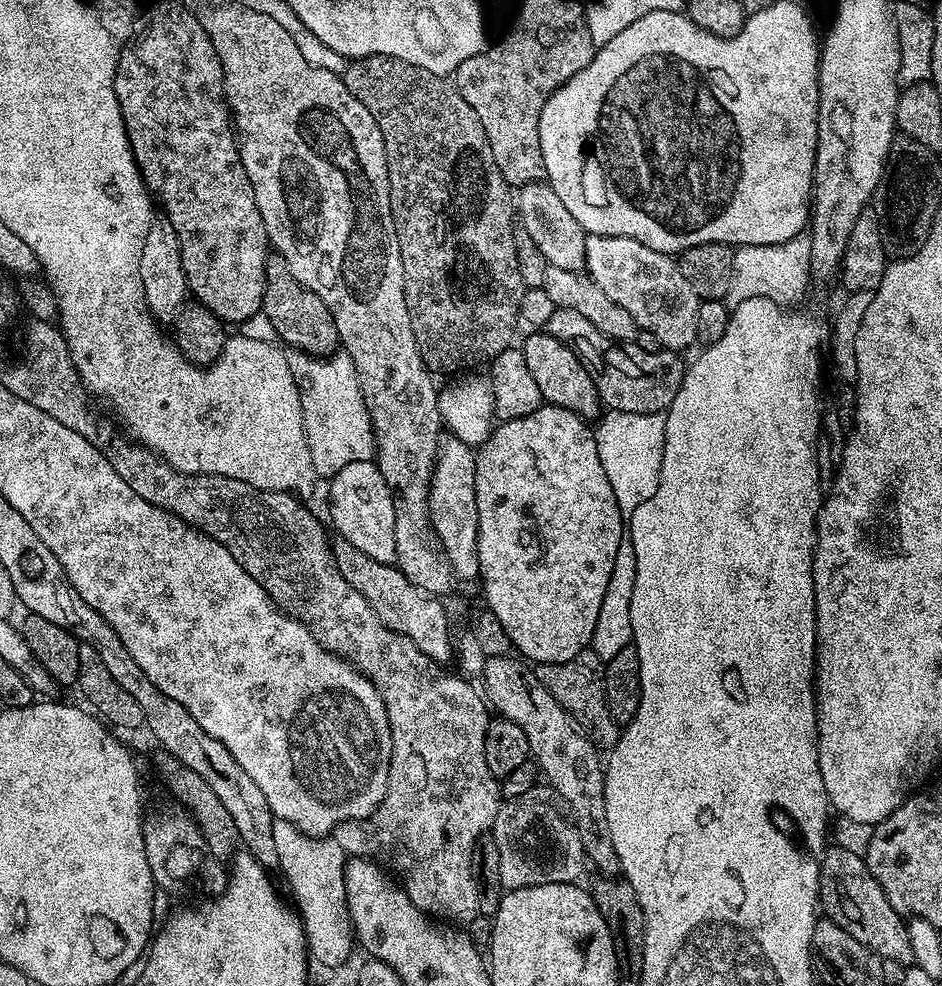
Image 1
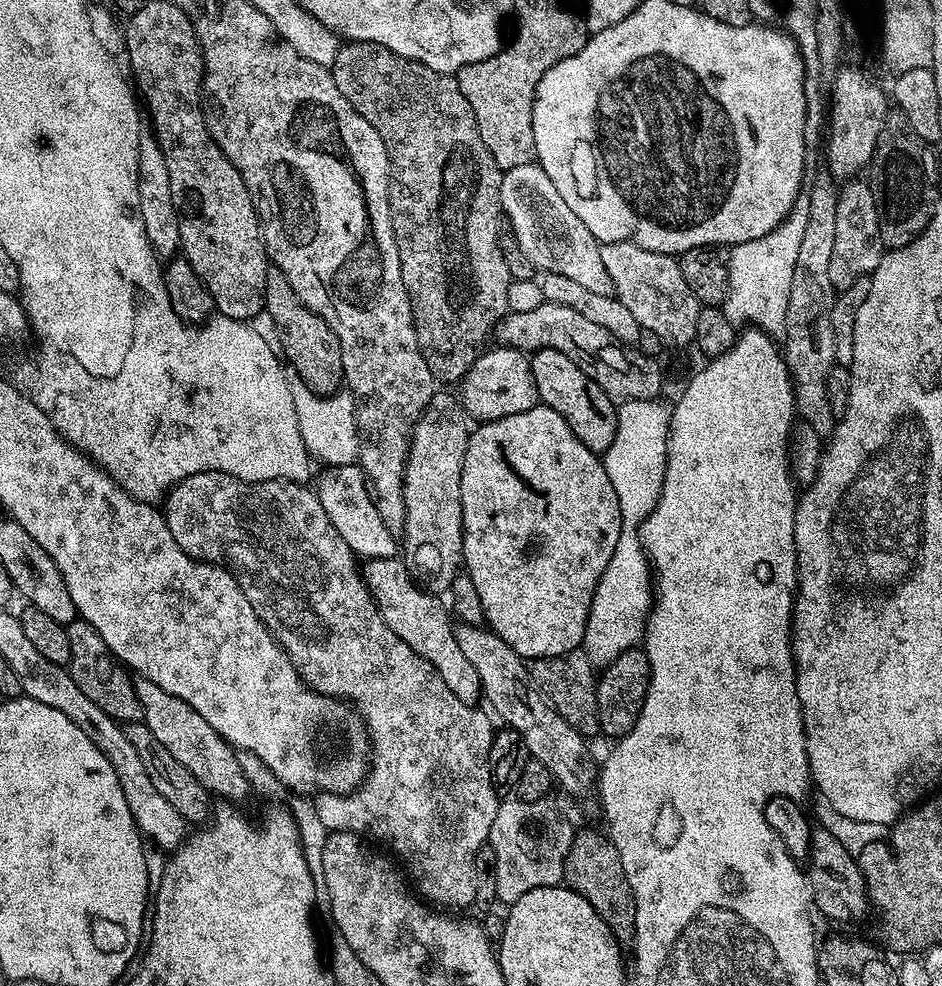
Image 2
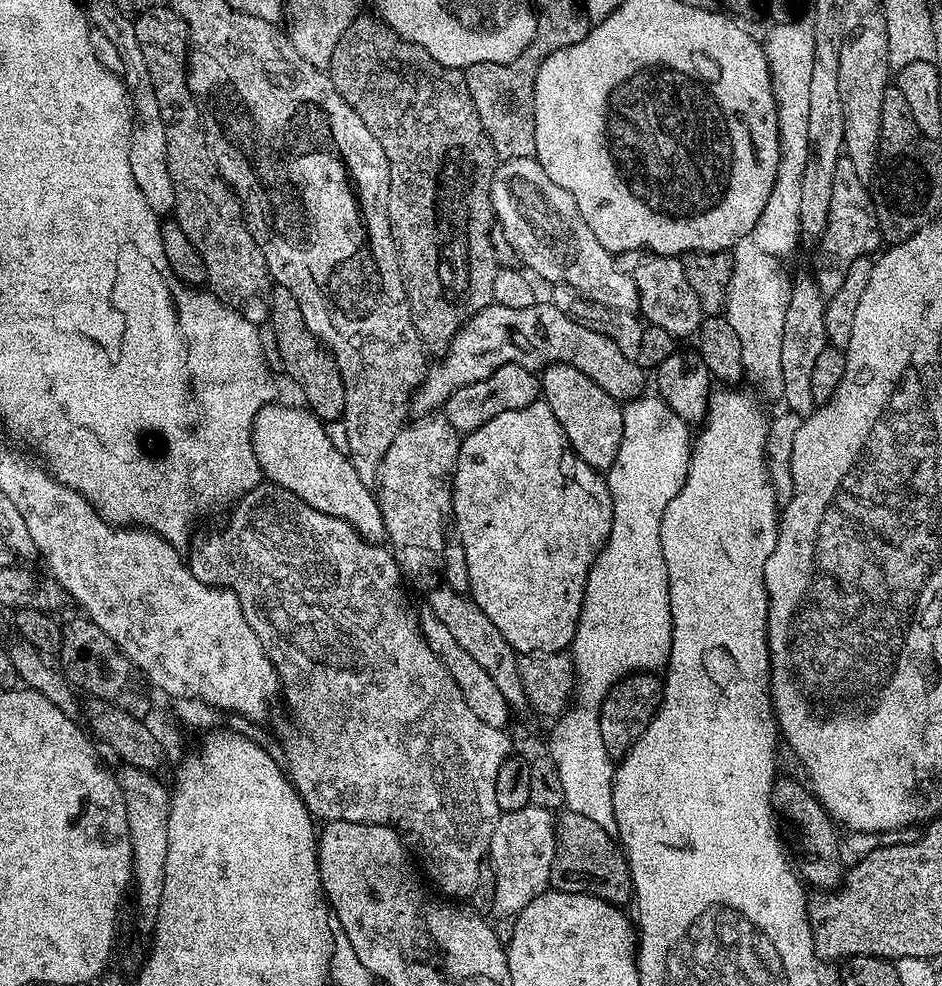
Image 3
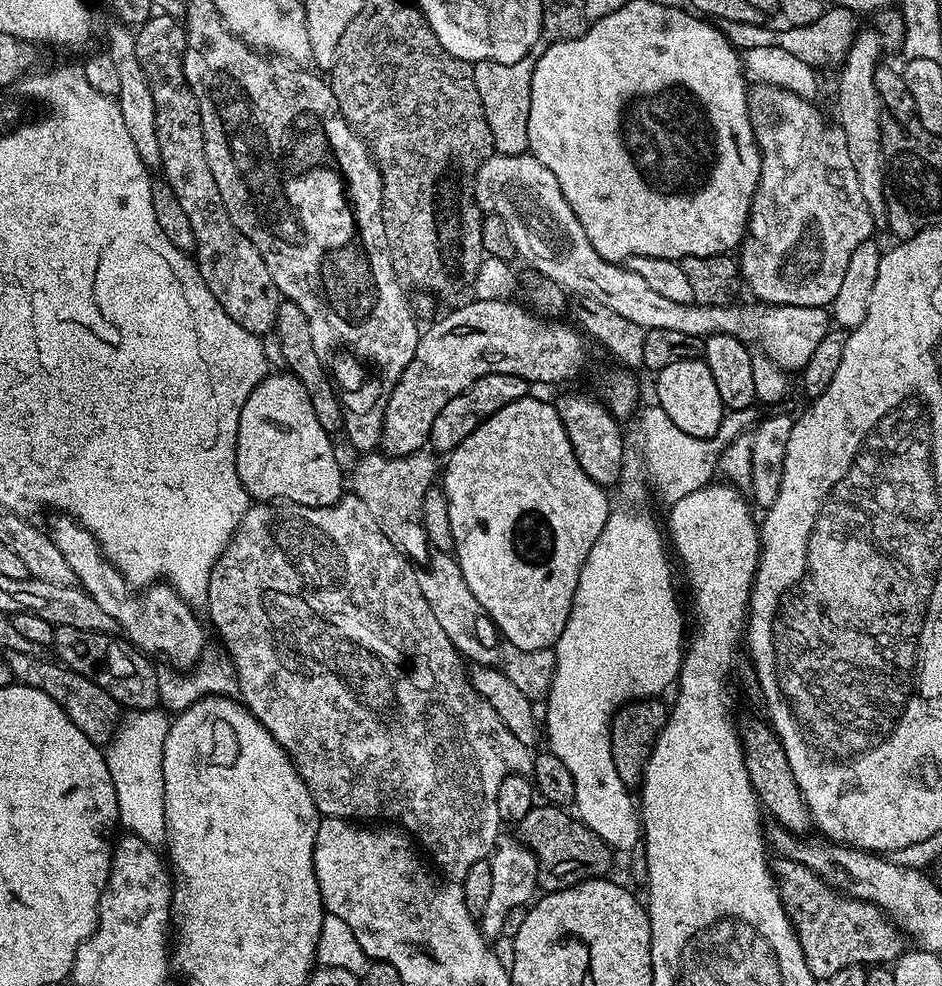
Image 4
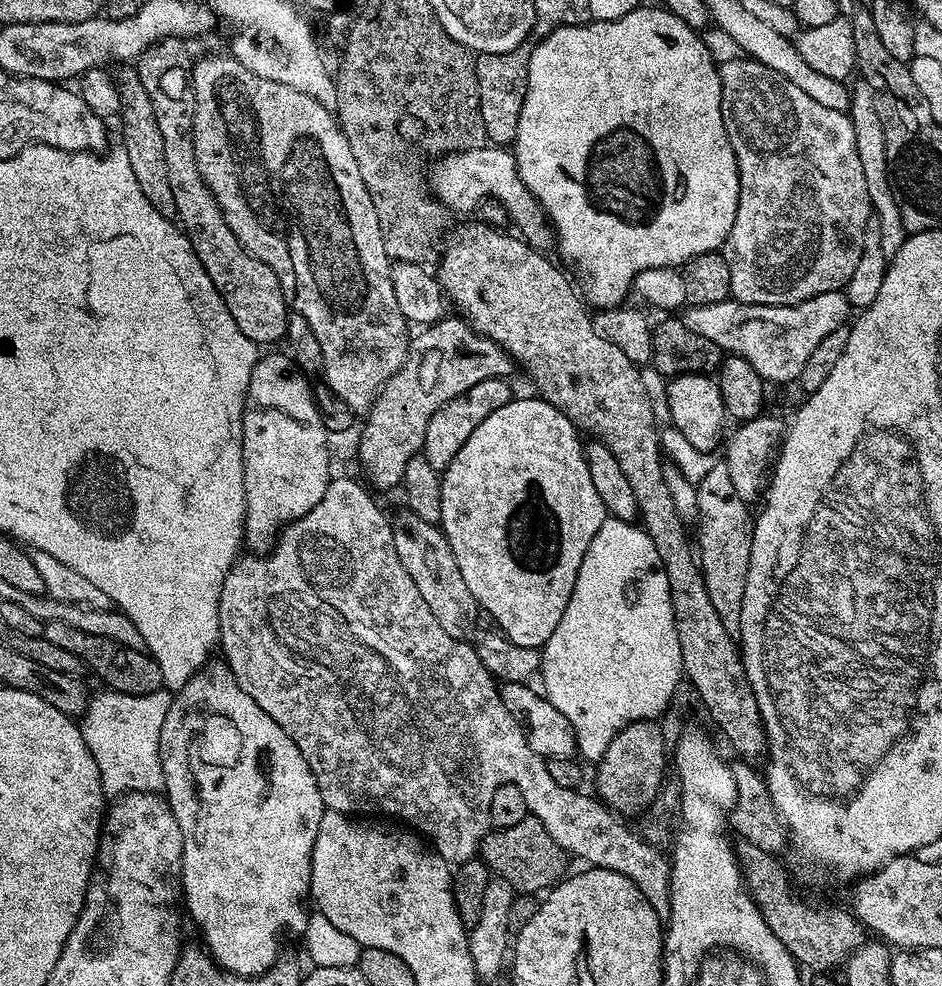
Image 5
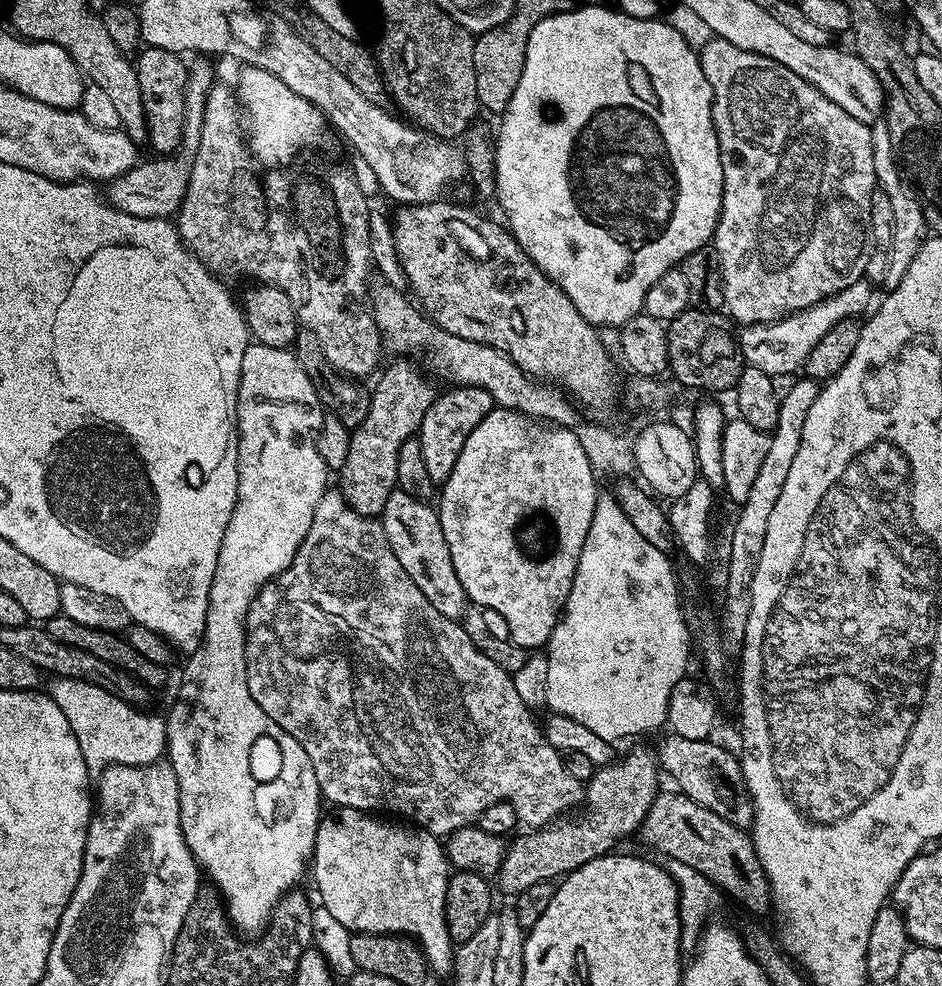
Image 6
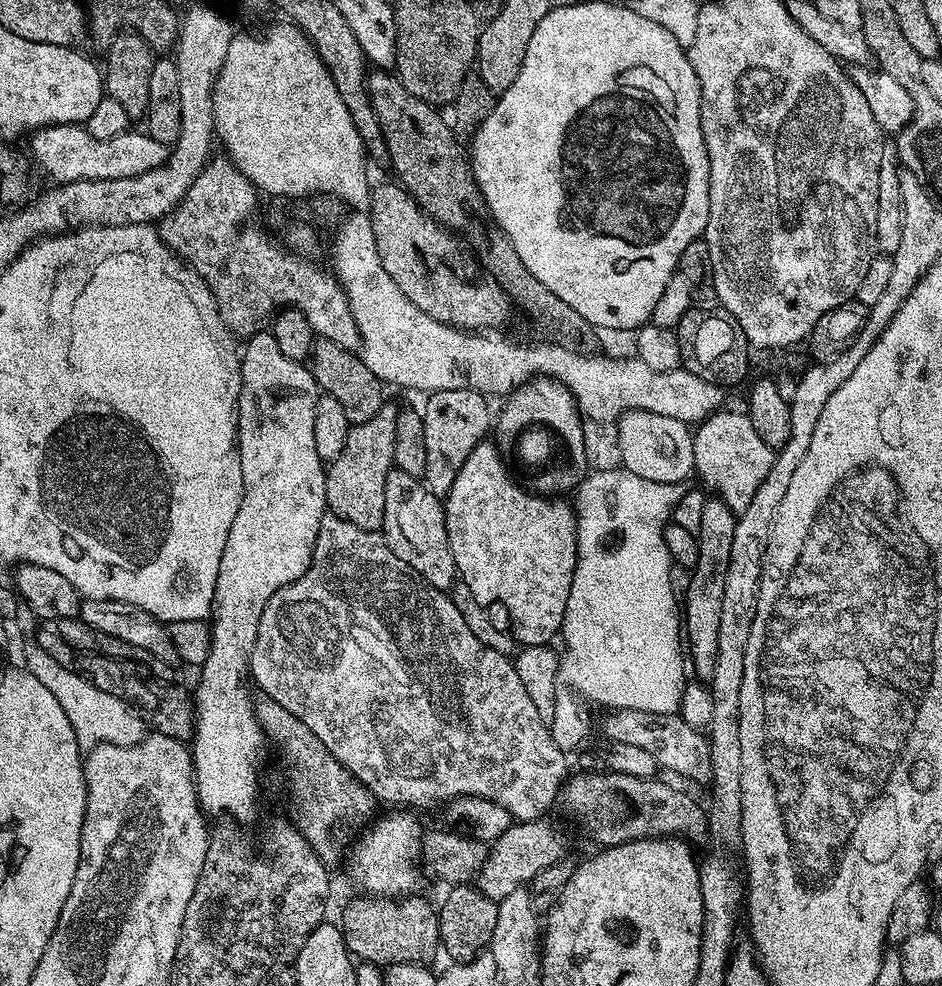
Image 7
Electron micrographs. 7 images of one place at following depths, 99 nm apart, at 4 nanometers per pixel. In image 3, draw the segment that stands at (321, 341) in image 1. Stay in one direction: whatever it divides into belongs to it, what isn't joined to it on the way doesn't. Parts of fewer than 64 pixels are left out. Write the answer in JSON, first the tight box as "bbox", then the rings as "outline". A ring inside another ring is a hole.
{"bbox":[267,284,346,422],"outline":[[[276,284],[273,287],[267,323],[272,324],[278,340],[276,356],[284,363],[285,374],[300,387],[305,400],[303,403],[308,411],[314,413],[321,422],[339,421],[346,410],[346,390],[342,374],[331,352],[312,333],[310,326],[306,326],[306,318],[302,318],[302,306],[298,306],[298,298],[294,298],[294,294],[286,290],[286,286]]]}

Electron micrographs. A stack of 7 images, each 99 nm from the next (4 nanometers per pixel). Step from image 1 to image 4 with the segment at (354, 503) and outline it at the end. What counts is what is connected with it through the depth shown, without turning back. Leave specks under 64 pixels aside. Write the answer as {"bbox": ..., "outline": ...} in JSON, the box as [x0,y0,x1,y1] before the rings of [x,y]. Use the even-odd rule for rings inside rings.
{"bbox":[236,370,346,508],"outline":[[[287,370],[273,371],[265,375],[258,386],[254,386],[250,398],[246,398],[246,406],[242,406],[236,439],[238,478],[249,497],[256,502],[287,502],[311,508],[337,504],[346,492],[346,476],[340,473],[340,460],[336,457],[332,440],[333,437],[314,415],[306,386],[302,386],[302,382],[298,382],[298,378]]]}

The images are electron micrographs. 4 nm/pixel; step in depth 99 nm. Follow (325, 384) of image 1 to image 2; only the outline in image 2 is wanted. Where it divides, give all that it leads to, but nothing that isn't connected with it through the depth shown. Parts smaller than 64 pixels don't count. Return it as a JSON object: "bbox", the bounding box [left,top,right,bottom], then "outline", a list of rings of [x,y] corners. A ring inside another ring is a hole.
{"bbox":[288,376,360,468],"outline":[[[301,376],[288,377],[290,394],[294,394],[294,410],[298,414],[298,426],[302,442],[308,455],[321,465],[337,468],[347,464],[356,464],[360,458],[360,431],[356,428],[356,400],[351,392],[341,390],[330,396],[319,396]]]}

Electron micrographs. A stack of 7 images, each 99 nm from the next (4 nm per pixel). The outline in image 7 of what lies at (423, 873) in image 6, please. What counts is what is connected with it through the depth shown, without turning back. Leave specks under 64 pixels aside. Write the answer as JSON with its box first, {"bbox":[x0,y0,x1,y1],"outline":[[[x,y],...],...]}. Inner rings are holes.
{"bbox":[348,810,422,898],"outline":[[[392,810],[389,812],[392,813],[389,816],[382,817],[381,820],[374,821],[364,833],[361,831],[355,837],[354,843],[350,848],[350,858],[352,854],[352,861],[349,862],[348,868],[352,871],[352,876],[356,879],[357,886],[364,891],[361,893],[367,894],[372,898],[403,898],[415,893],[417,891],[416,879],[422,876],[421,869],[417,864],[420,855],[422,827],[420,828],[419,822],[411,816],[411,814],[413,815],[411,811]]]}

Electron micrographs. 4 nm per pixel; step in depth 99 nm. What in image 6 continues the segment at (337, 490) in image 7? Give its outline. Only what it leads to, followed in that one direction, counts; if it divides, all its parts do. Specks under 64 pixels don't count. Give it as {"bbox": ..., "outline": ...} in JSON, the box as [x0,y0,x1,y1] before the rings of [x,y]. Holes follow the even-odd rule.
{"bbox":[338,359,437,518],"outline":[[[411,359],[397,360],[400,360],[397,364],[390,365],[388,369],[385,367],[379,373],[380,381],[376,389],[373,387],[370,392],[370,410],[360,425],[351,429],[350,454],[346,454],[346,462],[338,469],[338,488],[343,492],[349,508],[373,518],[383,513],[386,498],[397,491],[398,450],[402,450],[402,442],[413,439],[419,433],[426,410],[430,410],[437,398],[437,393],[432,392],[431,382],[408,361]]]}

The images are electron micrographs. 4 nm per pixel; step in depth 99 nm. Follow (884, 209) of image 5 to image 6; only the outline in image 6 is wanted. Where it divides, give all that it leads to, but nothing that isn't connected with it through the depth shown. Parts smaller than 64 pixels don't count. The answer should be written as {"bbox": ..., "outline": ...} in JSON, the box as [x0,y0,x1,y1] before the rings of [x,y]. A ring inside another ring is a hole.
{"bbox":[871,122,926,290],"outline":[[[877,122],[871,125],[871,129],[874,146],[874,174],[878,181],[878,188],[886,194],[886,198],[890,198],[890,206],[894,208],[894,238],[888,250],[888,269],[882,281],[883,287],[886,286],[885,289],[891,290],[898,286],[898,282],[902,282],[910,262],[914,262],[914,254],[918,254],[921,244],[926,239],[926,225],[919,199],[898,167],[896,151],[890,142],[890,130],[887,123]]]}

